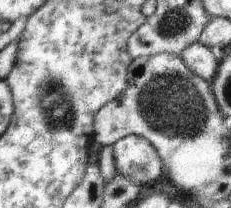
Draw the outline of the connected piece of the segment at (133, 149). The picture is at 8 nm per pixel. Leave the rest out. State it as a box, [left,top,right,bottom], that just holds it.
[113,135,163,189]

